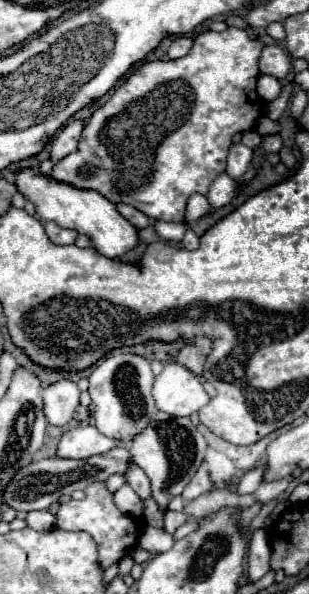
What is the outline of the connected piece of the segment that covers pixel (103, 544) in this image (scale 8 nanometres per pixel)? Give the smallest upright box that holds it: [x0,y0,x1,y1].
[56,483,142,567]

